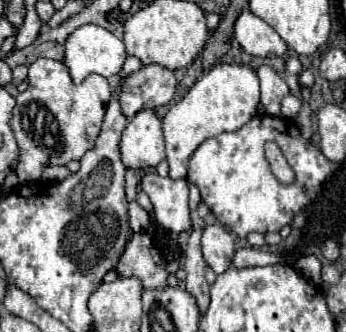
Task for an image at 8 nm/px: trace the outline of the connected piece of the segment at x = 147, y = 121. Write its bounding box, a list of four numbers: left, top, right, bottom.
[120,109,166,171]

